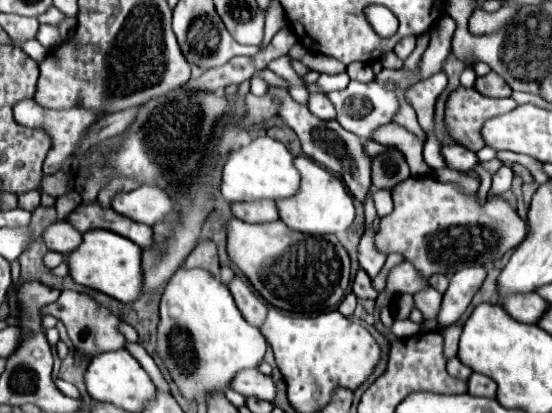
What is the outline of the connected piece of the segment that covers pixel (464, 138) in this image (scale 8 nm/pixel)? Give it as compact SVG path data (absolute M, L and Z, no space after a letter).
M458 86L446 100L444 124L450 138L472 152L478 152L484 146L480 136L484 120L506 114L512 108L516 108L512 98L488 98L474 88Z

